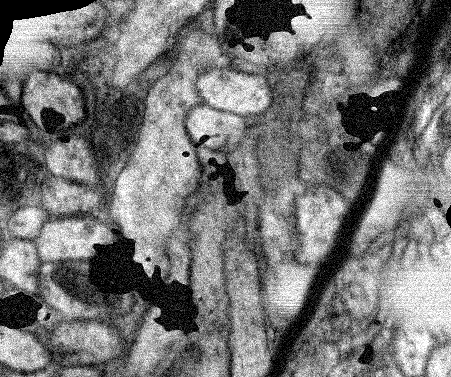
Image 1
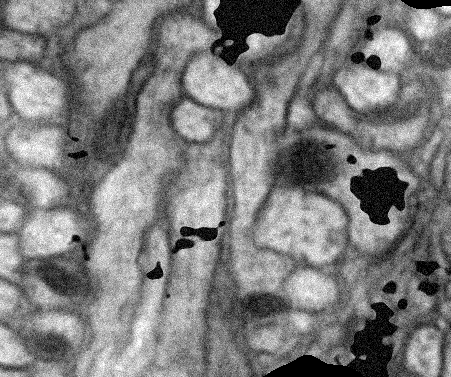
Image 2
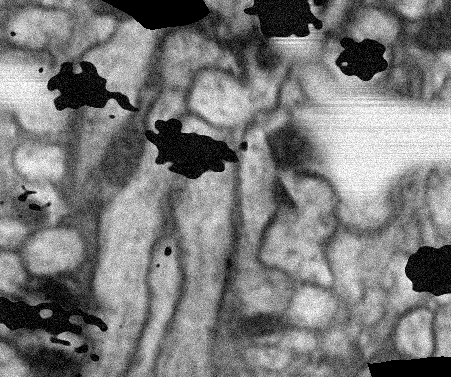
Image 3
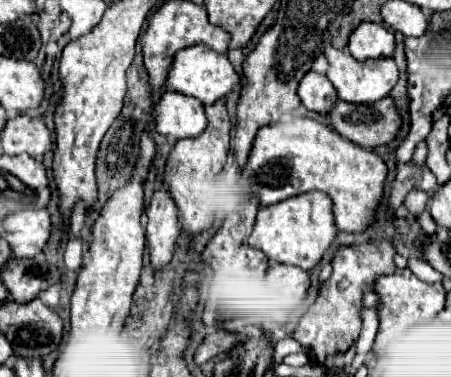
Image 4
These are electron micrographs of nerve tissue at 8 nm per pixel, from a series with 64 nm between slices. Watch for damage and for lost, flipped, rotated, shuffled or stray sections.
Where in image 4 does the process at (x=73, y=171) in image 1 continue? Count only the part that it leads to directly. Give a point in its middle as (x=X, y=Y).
(x=23, y=135)

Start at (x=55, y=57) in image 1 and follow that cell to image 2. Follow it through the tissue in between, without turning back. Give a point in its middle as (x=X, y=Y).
(x=7, y=47)

